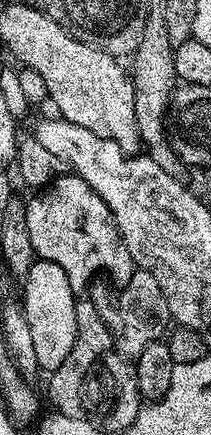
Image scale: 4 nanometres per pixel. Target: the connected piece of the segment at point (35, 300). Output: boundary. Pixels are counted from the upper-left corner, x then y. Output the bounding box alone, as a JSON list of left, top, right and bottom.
[21,258,77,373]

